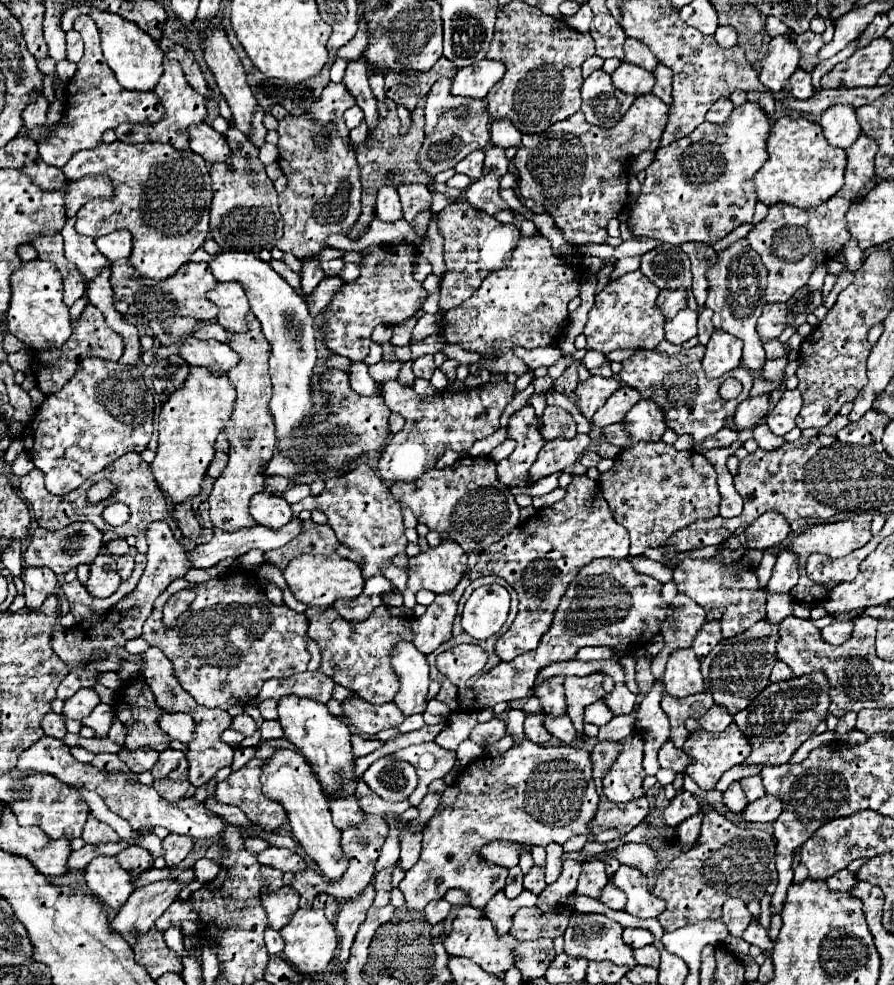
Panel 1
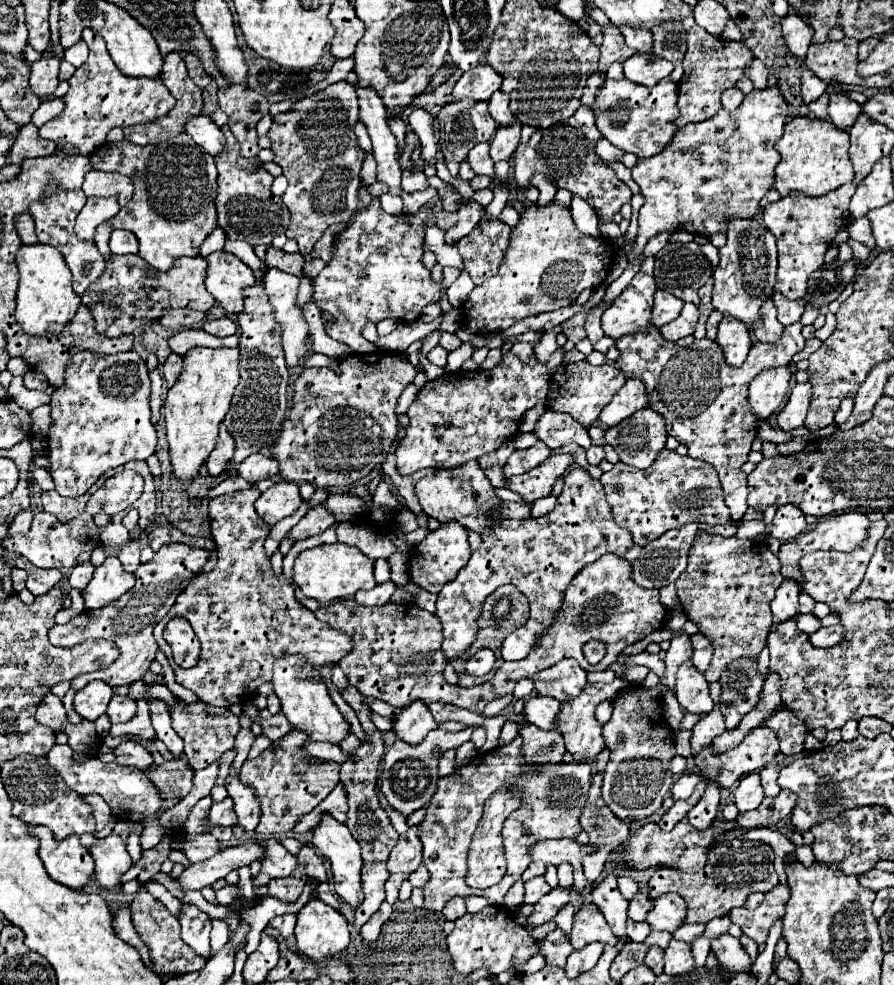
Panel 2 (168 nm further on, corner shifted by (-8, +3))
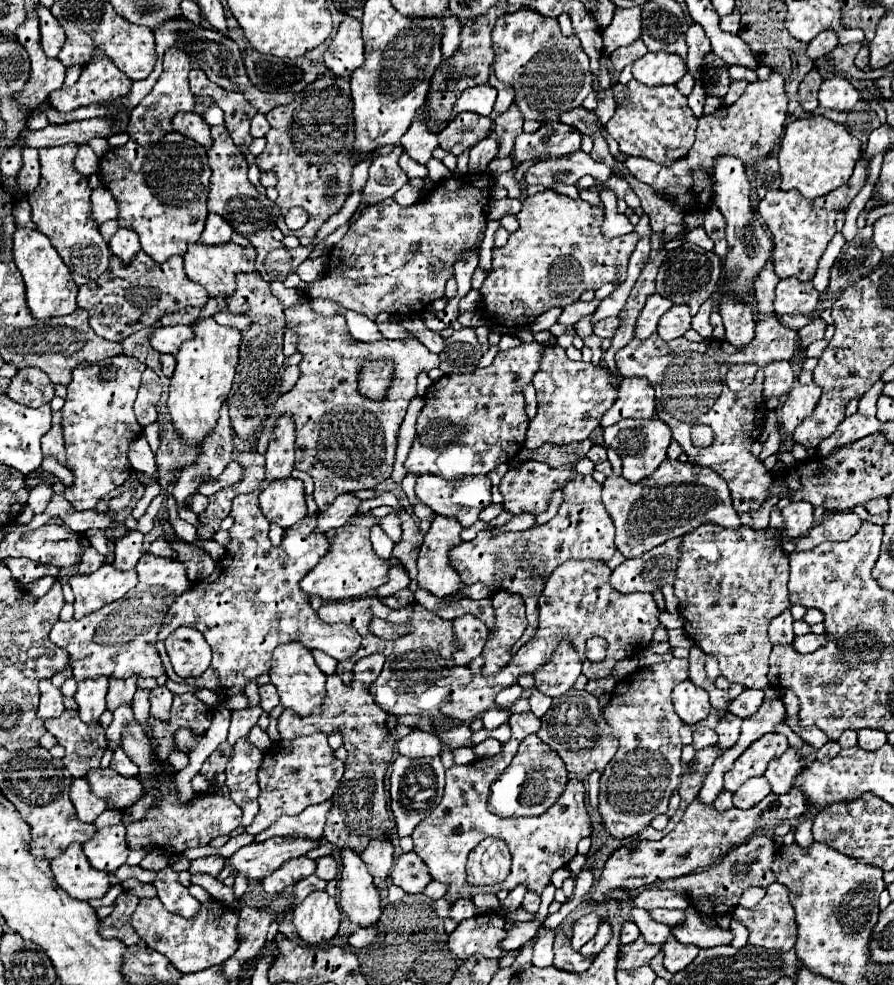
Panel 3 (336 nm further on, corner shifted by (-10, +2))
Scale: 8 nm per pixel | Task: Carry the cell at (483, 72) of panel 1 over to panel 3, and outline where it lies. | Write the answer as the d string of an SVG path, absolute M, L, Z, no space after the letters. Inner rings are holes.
M489 84L467 88L467 90L463 90L463 94L455 102L455 114L475 112L475 114L481 114L481 116L491 116L495 96L497 96L497 90L491 88Z

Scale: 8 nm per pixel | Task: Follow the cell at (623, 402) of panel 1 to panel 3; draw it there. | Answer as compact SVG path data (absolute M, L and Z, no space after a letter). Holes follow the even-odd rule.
M623 378L619 384L619 396L611 410L601 418L601 426L611 426L625 418L653 418L655 394L647 378Z

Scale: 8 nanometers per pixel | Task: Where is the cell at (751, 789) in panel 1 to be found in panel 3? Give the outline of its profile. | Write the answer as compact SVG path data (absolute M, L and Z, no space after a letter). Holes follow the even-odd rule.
M789 748L779 758L769 762L765 778L771 782L775 794L787 794L801 770L803 770L803 764L801 764L799 750Z

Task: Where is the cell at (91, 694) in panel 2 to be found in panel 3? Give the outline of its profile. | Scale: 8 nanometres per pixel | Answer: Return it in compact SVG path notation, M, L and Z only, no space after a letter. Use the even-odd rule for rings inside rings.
M107 676L79 682L75 700L79 704L79 716L83 722L99 722L99 716L105 712L107 684L109 684Z

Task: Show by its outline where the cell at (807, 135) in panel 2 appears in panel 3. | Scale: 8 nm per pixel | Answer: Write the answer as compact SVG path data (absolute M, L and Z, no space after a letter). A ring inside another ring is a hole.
M825 116L799 118L787 124L779 148L781 190L799 190L805 198L825 196L843 186L859 160L861 142L847 132L843 124L835 124Z

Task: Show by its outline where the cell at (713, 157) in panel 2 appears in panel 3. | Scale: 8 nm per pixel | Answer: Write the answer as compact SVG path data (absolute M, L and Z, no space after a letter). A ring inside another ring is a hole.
M771 72L767 80L751 82L745 94L733 106L723 106L717 112L699 118L697 138L687 158L681 158L671 166L661 166L651 160L631 156L627 158L625 166L639 182L645 182L651 188L661 190L663 198L677 202L687 210L705 212L709 210L713 198L711 170L715 158L719 154L731 154L735 158L741 158L743 164L755 164L767 158L769 154L773 154L777 142L781 140L781 134L785 130L785 116L787 116L787 94L783 88L783 76Z

